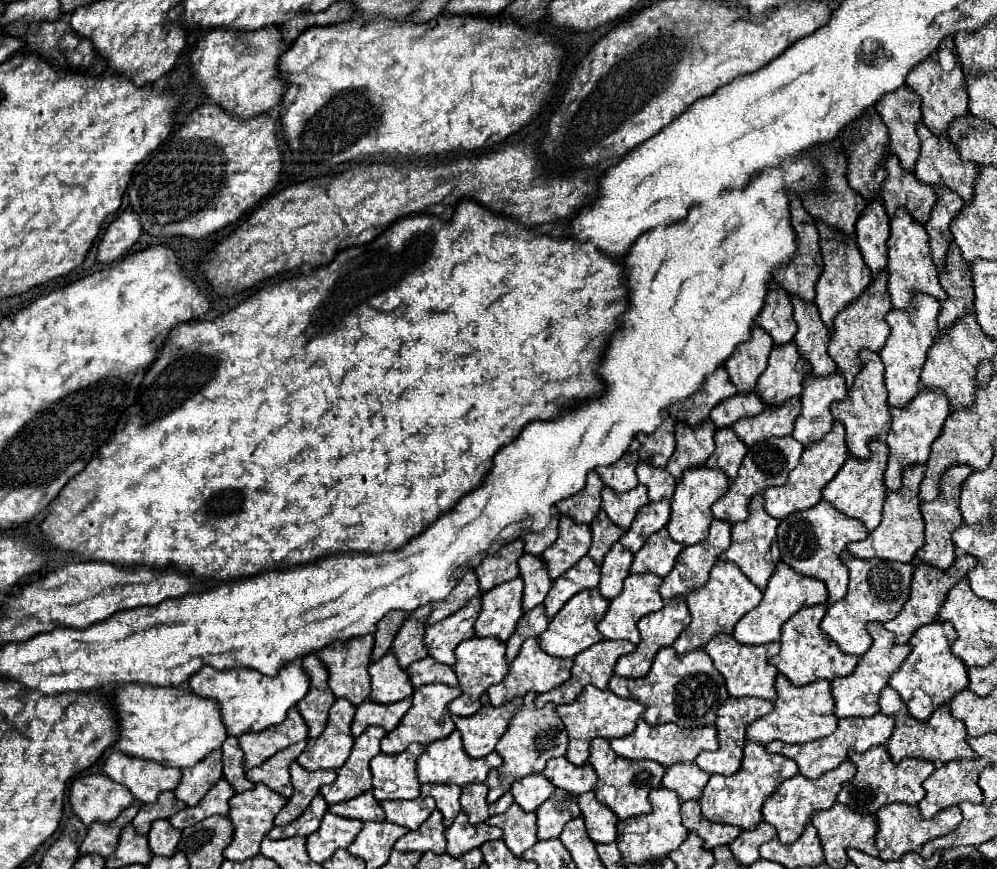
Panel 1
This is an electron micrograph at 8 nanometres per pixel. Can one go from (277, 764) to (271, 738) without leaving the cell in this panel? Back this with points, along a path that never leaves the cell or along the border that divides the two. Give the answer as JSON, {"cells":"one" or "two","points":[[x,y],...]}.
{"cells":"two","points":[[245,772],[258,767],[258,765],[262,765],[262,763],[265,763],[278,751],[282,751],[282,749],[298,743],[298,741],[307,740]]}

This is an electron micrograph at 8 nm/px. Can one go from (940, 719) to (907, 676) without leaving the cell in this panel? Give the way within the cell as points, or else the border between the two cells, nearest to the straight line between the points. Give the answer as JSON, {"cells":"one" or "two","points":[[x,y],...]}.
{"cells":"two","points":[[888,686],[898,692],[902,701],[908,706],[910,715],[921,722],[927,721],[936,709],[949,706]]}

